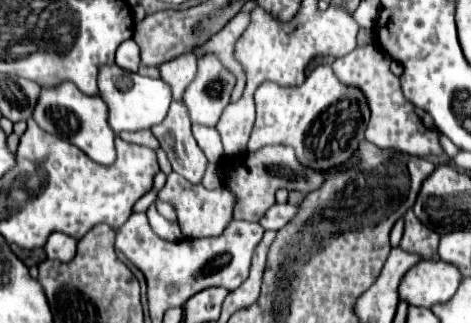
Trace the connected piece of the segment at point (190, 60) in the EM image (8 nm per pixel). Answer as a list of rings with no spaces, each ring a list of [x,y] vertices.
[[[185,54],[181,58],[175,58],[173,62],[165,62],[165,66],[161,66],[159,72],[161,78],[169,82],[173,90],[173,100],[177,100],[177,90],[187,90],[187,86],[197,74],[197,58],[195,54]]]

